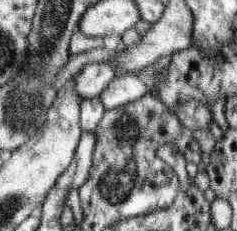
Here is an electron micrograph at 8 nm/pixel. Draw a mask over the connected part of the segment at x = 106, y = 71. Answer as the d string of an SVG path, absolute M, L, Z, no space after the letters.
M109 61L88 63L75 75L75 92L81 99L98 97L113 78L115 72Z

